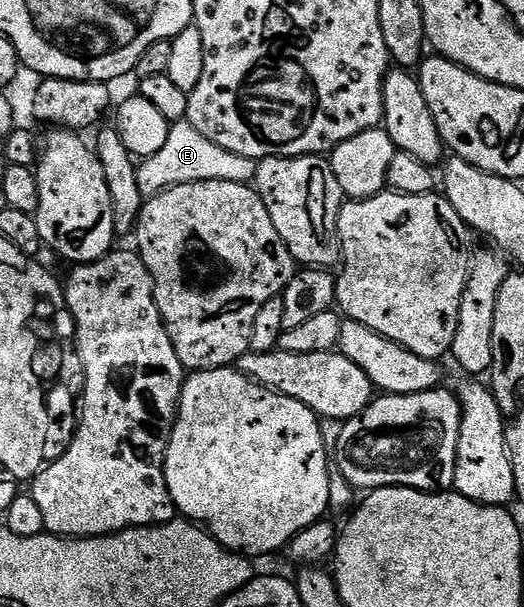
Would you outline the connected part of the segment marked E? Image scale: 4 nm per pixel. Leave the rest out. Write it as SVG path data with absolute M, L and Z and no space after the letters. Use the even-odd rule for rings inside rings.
M175 122L171 124L169 138L165 138L165 146L161 146L157 154L146 157L138 165L138 170L141 194L145 198L150 198L164 188L202 180L251 184L257 174L257 163L241 154L233 154L233 150L225 150L217 146L217 142L209 142L209 138L205 138L205 134L201 134L201 130L197 130L193 125Z

